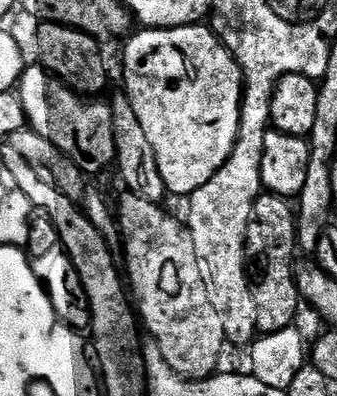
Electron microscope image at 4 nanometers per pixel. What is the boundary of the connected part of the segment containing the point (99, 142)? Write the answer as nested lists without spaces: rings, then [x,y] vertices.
[[[27,64],[16,86],[22,110],[26,113],[26,125],[37,135],[48,139],[71,157],[86,175],[98,173],[115,164],[114,124],[109,104],[102,99],[87,99],[59,78],[42,68],[41,64]]]

